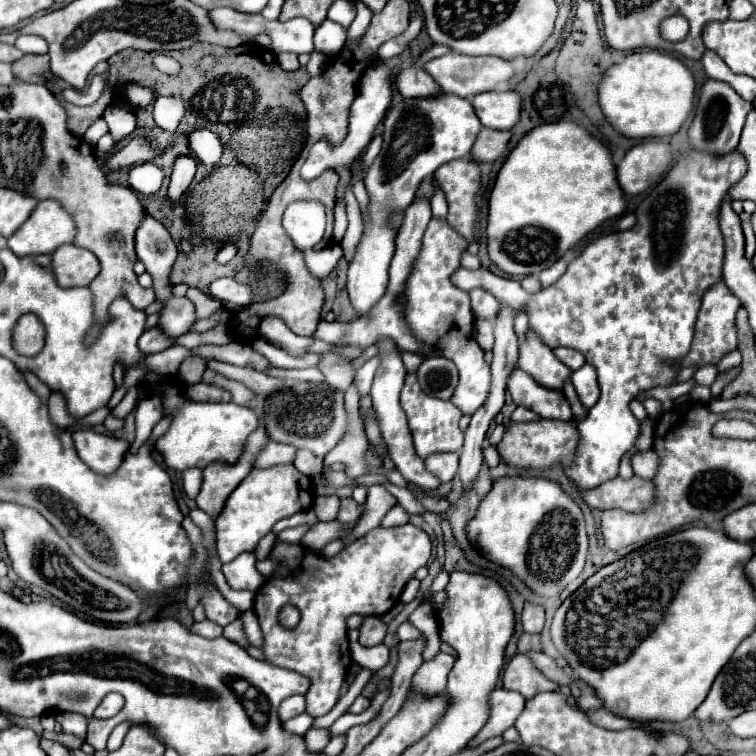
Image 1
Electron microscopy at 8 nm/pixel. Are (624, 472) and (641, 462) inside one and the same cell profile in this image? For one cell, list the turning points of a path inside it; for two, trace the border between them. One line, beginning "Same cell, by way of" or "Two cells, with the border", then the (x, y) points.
Two cells, with the border (634, 475), (633, 468), (631, 468), (631, 456), (633, 456), (633, 454), (636, 454), (639, 451)

